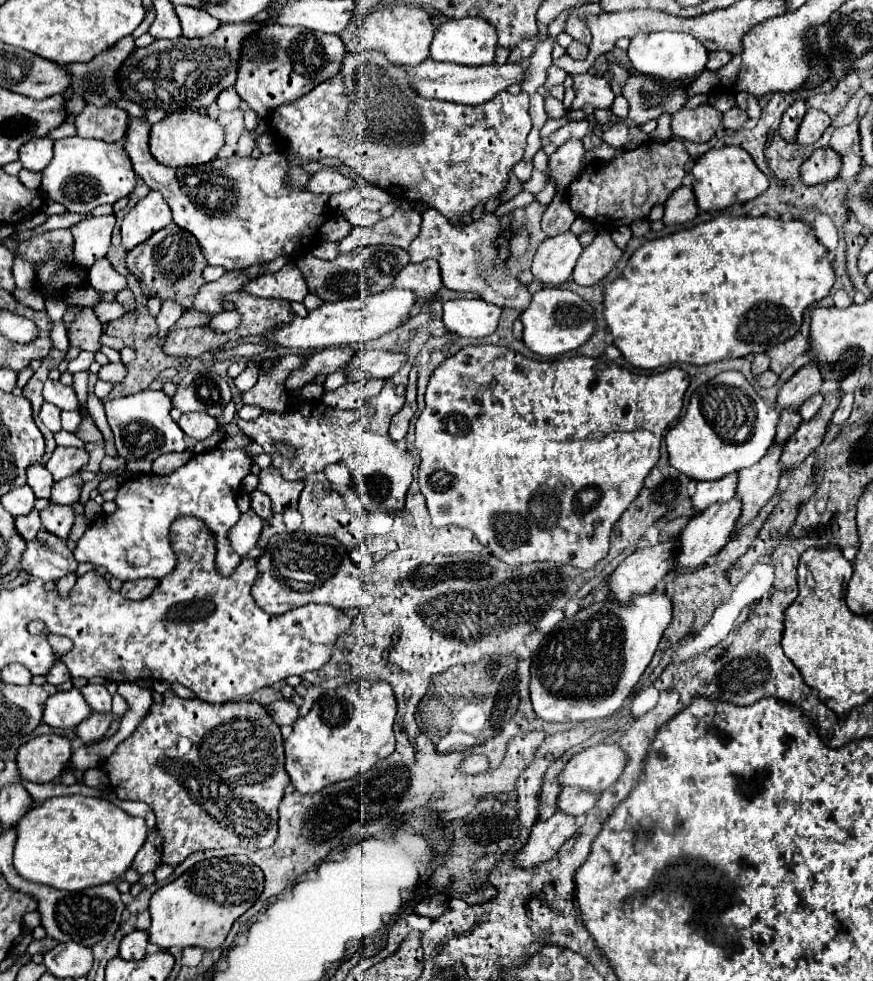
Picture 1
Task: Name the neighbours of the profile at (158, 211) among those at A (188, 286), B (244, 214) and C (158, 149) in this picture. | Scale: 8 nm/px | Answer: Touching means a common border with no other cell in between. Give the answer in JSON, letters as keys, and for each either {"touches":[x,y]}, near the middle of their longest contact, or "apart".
{"A":{"touches":[149,237]},"B":{"touches":[165,203]},"C":"apart"}

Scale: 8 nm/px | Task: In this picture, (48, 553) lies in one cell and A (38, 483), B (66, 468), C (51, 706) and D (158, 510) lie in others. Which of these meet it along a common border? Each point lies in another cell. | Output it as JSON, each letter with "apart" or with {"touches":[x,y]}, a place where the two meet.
{"A":"apart","B":"apart","C":"apart","D":{"touches":[75,557]}}

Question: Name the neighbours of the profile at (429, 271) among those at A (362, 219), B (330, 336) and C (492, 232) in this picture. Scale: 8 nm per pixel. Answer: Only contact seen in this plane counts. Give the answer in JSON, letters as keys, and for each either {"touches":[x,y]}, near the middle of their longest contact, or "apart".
{"A":"apart","B":{"touches":[409,289]},"C":{"touches":[438,267]}}

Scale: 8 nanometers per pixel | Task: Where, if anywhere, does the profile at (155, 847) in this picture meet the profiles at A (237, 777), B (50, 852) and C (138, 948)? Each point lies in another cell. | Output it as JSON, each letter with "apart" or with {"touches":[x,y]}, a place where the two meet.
{"A":{"touches":[161,844]},"B":{"touches":[139,848]},"C":"apart"}

